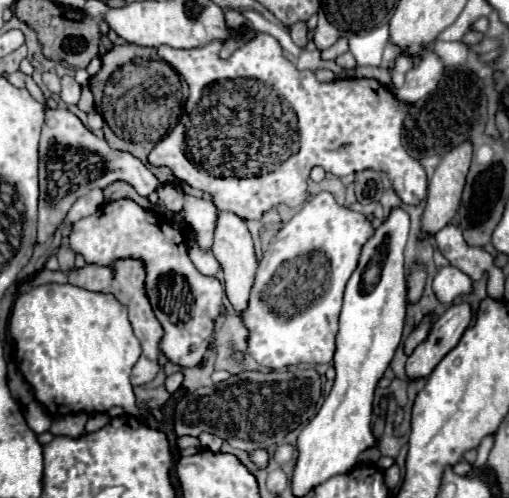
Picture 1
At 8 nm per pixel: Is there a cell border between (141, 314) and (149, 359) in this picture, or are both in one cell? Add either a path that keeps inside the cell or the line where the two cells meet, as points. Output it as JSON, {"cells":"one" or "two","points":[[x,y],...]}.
{"cells":"one","points":[[151,337]]}

